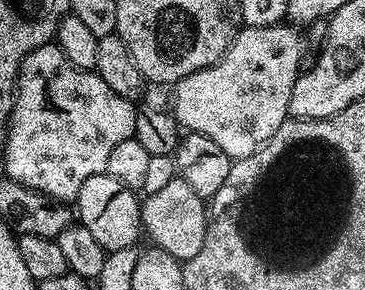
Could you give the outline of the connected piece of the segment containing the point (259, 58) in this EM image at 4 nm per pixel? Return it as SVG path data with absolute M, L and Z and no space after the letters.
M289 24L238 29L219 61L176 83L173 117L188 133L215 140L229 158L254 154L289 118L291 88L302 69L301 38L296 33L300 34Z

